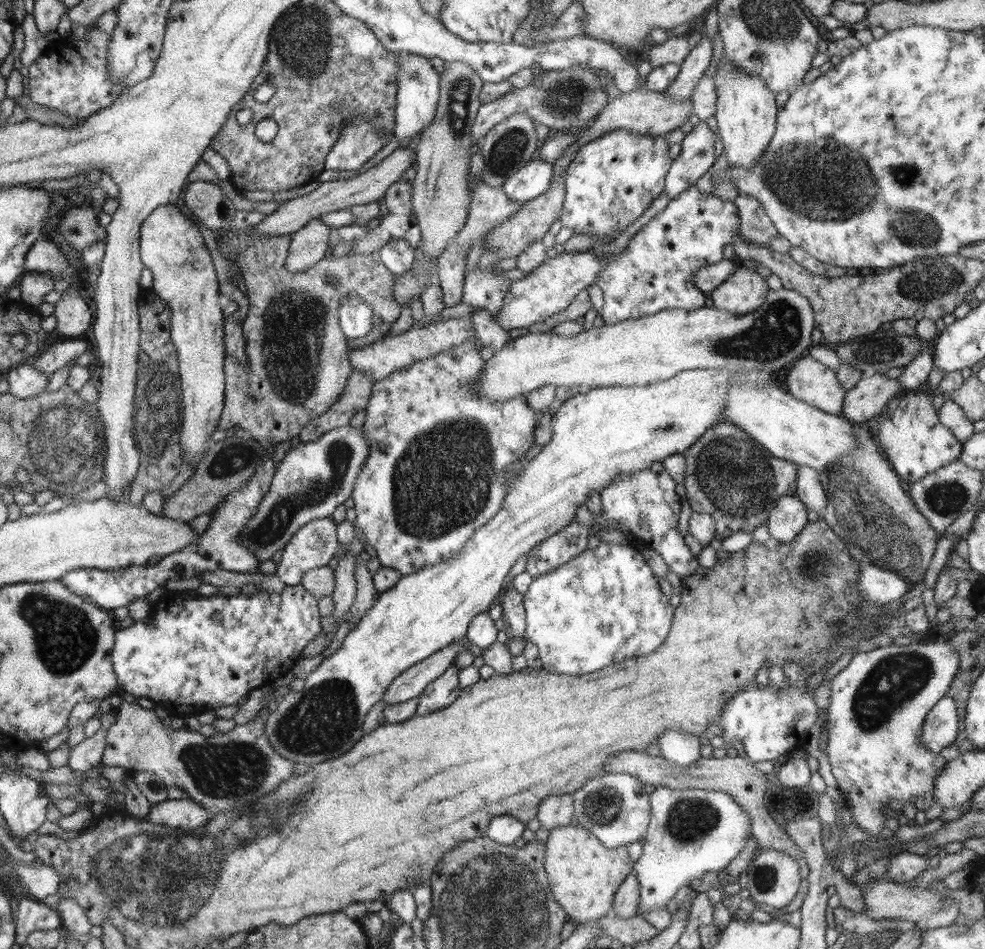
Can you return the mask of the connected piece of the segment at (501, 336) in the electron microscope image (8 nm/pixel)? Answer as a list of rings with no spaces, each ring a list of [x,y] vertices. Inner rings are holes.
[[[475,309],[470,316],[475,336],[480,340],[480,344],[483,347],[494,350],[494,352],[498,352],[512,338],[505,328],[494,322],[493,317],[486,309]]]

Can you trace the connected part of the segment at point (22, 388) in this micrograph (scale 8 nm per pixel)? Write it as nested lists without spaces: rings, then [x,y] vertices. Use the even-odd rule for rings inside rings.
[[[30,361],[19,368],[7,371],[6,374],[5,380],[10,383],[9,394],[20,399],[35,397],[48,387],[49,376],[40,374]]]

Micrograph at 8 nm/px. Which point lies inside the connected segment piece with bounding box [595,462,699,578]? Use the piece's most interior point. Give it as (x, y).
(645, 503)

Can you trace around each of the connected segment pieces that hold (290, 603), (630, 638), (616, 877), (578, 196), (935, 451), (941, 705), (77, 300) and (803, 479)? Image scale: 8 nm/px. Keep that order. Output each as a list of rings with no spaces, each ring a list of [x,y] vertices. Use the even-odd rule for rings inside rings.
[[[301,584],[296,586],[286,585],[285,589],[280,592],[269,593],[260,590],[258,594],[246,596],[243,594],[237,596],[224,595],[219,592],[217,595],[191,595],[183,591],[167,590],[159,599],[152,605],[152,612],[150,620],[147,622],[134,621],[127,629],[120,629],[117,627],[115,634],[115,643],[112,647],[111,661],[113,664],[118,684],[125,690],[133,694],[139,700],[150,706],[161,704],[172,714],[177,714],[183,717],[197,715],[206,710],[214,710],[218,707],[234,705],[242,697],[246,697],[253,689],[259,688],[262,685],[270,685],[274,683],[277,678],[286,675],[297,664],[299,657],[304,650],[306,644],[318,637],[322,632],[320,625],[318,599],[313,597],[308,590]]]
[[[602,541],[599,546],[584,550],[566,564],[534,578],[523,595],[527,622],[524,639],[536,644],[542,667],[548,672],[585,675],[612,663],[649,655],[666,641],[671,630],[673,608],[669,598],[662,593],[641,550],[630,544]]]
[[[579,825],[550,830],[545,846],[547,880],[552,895],[568,918],[573,922],[588,923],[611,914],[618,887],[633,870],[627,848],[606,848],[592,832]]]
[[[622,129],[607,132],[581,147],[566,171],[560,222],[573,234],[588,232],[601,238],[611,234],[608,238],[614,240],[663,191],[665,176],[673,161],[669,157],[669,144],[663,135],[639,135]]]
[[[905,391],[898,397],[899,404],[890,416],[882,420],[878,431],[879,449],[898,473],[905,487],[927,474],[958,460],[962,443],[940,423],[938,410],[933,406],[932,394],[914,394]]]
[[[947,694],[928,712],[922,724],[921,743],[932,752],[952,744],[960,728],[956,701]]]
[[[64,293],[55,302],[56,330],[69,338],[87,337],[92,324],[92,311],[79,293]]]
[[[797,465],[796,497],[807,509],[817,513],[827,506],[826,494],[820,479],[820,474],[813,468]]]

